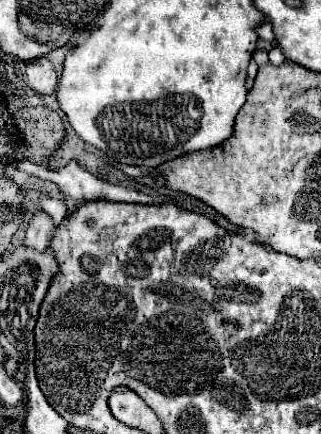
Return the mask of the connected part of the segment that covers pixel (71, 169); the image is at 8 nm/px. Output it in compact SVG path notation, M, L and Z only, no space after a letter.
M70 161L64 169L52 171L52 179L60 193L66 199L68 213L76 209L76 205L84 205L84 201L132 201L132 203L152 203L152 197L140 193L132 187L114 185L98 175L92 175L76 161Z

